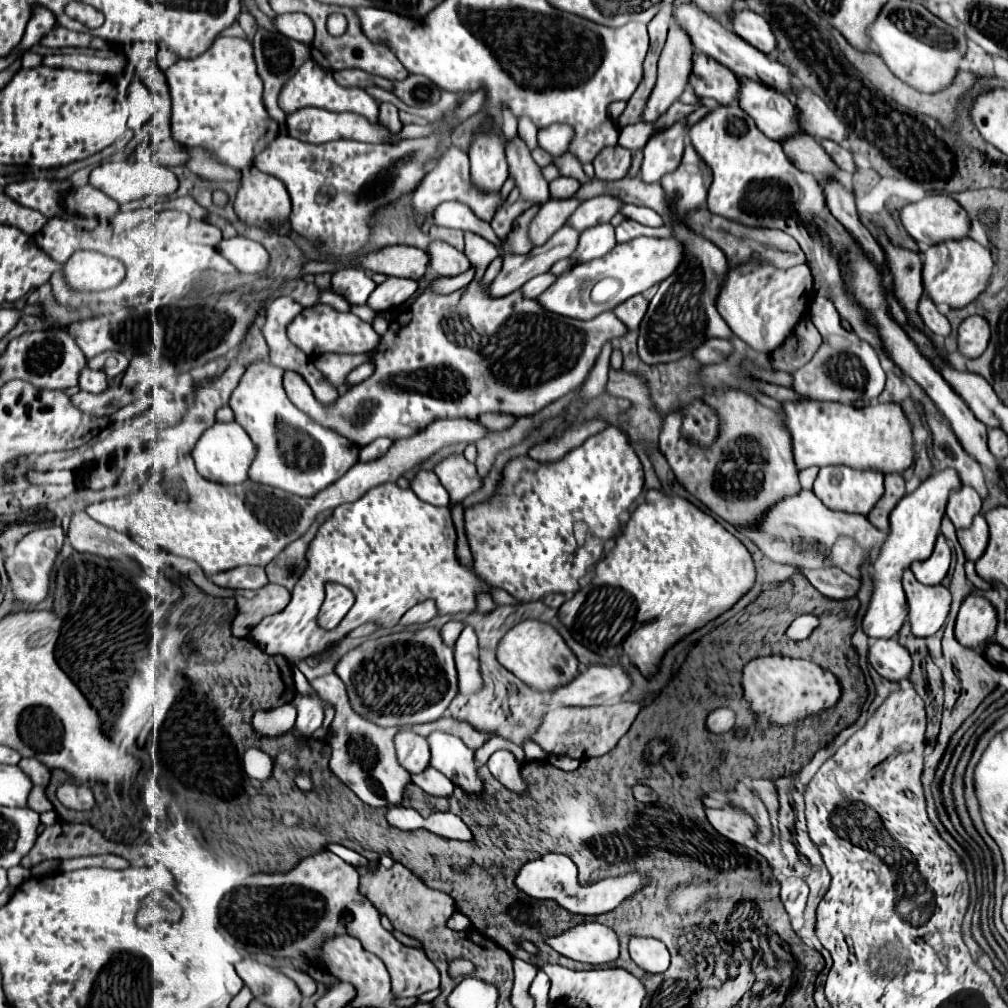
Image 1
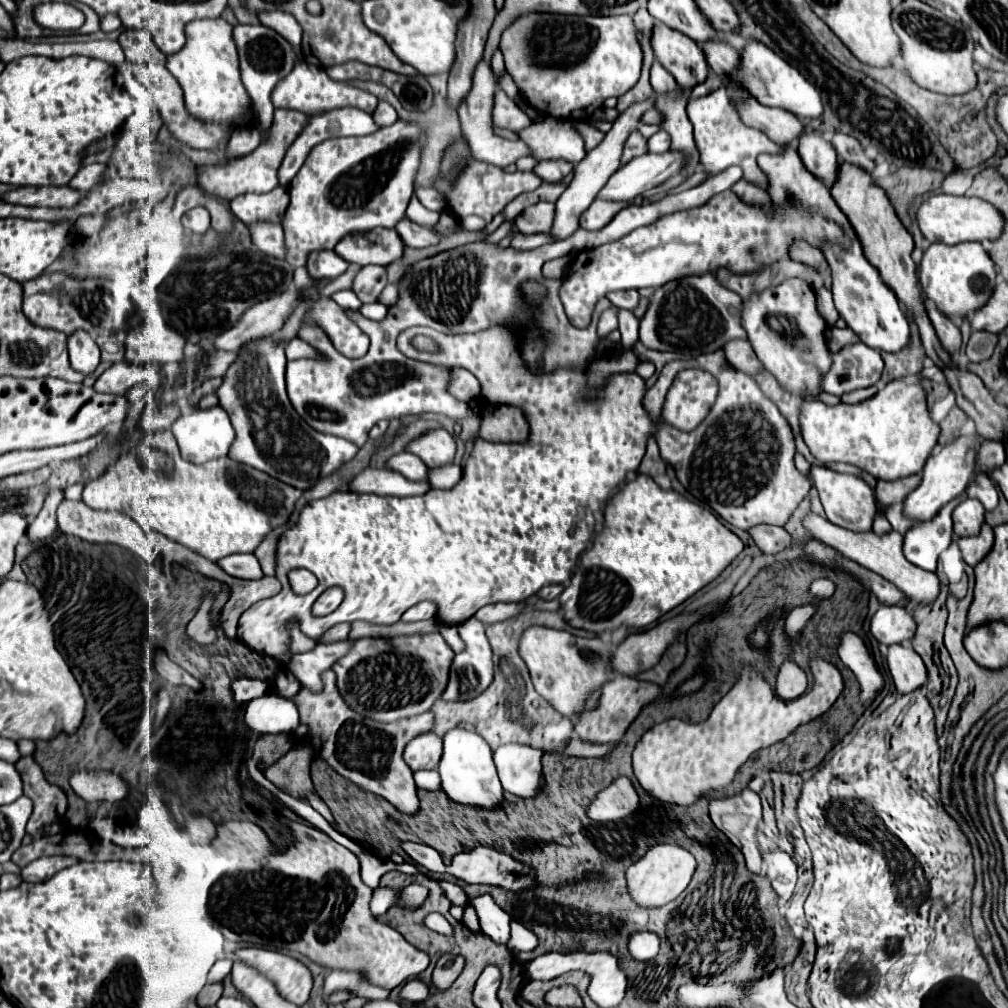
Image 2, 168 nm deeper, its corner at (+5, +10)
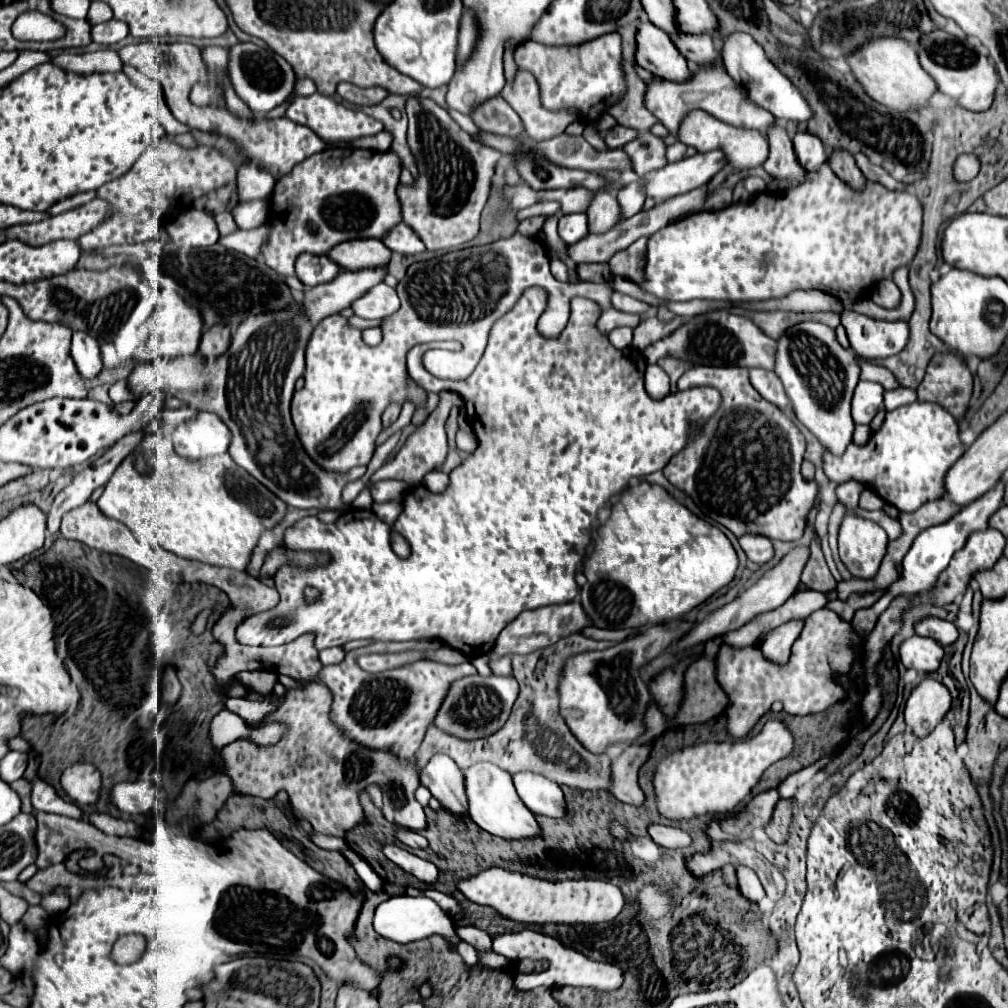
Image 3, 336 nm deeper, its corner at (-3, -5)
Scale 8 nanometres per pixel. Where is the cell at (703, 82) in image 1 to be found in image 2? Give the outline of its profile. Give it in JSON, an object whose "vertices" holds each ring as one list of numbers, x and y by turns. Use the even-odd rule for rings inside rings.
{"vertices":[[654,25,650,43,656,59,666,71,672,73,682,89,692,89,708,77,710,67,706,63,706,57,700,45,696,41,690,41,690,37,666,25]]}

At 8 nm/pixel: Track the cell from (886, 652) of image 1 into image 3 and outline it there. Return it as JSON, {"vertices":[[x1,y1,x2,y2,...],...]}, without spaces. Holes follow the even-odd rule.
{"vertices":[[922,678,906,700,904,716,908,728,916,736,926,736,950,708,950,692,944,684,932,678]]}

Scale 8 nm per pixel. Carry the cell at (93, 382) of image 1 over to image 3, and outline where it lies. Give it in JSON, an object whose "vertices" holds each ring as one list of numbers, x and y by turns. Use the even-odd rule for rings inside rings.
{"vertices":[[74,332,72,336,72,358,84,380,92,380,102,372,100,344,86,332]]}

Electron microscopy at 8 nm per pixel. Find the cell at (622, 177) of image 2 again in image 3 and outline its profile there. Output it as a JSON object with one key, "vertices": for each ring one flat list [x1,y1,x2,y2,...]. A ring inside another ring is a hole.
{"vertices":[[706,152,694,154,674,164,666,164,642,178,642,188,646,198,654,198,656,202,664,202,672,196,690,192,694,188,704,186,710,178,722,170,724,166,722,152]]}

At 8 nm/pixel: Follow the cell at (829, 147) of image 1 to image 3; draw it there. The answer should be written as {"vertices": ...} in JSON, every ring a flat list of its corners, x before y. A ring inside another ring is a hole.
{"vertices":[[856,154,854,158,856,158,856,164,858,164,858,168,862,170,862,174,866,176,868,182,878,182,878,184,886,186,888,190,902,190,902,188,904,188,902,182,894,180,894,178,892,178,892,176,890,176,882,166,874,166,866,156]]}

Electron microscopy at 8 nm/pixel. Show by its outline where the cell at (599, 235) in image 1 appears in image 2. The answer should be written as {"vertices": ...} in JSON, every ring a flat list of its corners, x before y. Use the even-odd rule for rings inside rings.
{"vertices":[[594,199,594,203,580,215,580,227,584,227,584,229,602,229,624,207,628,207,628,203,624,203,624,201]]}

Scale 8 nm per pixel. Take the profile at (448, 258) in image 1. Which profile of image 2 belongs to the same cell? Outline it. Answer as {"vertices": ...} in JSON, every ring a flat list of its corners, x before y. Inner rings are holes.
{"vertices":[[406,217,402,221,398,221,398,225,394,229,398,231,398,235,402,237,402,243,406,247,428,247,428,245,436,245,440,241,440,237,430,227,416,225,416,223,408,221]]}

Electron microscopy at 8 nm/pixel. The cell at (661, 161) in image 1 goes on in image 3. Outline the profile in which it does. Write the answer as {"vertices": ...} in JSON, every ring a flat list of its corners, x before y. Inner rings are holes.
{"vertices":[[674,142,672,146,666,148,666,158,668,158,668,162,678,162,678,160,682,160,682,158,686,158,686,156,694,156,694,154,696,154,694,148,690,148,690,146,682,144,682,142]]}

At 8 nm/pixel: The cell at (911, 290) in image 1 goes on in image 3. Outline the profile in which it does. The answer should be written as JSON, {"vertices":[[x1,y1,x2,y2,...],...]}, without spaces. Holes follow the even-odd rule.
{"vertices":[[832,152,830,154,830,168,834,170,834,174,846,182,850,188,854,190,864,190,866,186,866,178,862,176,862,172,858,172,858,166,852,158,852,154,848,152]]}

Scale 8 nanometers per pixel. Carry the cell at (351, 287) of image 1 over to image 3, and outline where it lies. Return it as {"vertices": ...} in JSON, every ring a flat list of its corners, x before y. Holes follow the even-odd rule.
{"vertices":[[302,254,296,260,296,276,306,286,318,286,334,280,340,272,340,266,334,264,328,256]]}

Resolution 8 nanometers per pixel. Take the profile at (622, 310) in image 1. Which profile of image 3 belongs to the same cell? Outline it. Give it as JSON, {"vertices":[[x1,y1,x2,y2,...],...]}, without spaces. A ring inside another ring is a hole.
{"vertices":[[612,292,612,306,620,312,628,312,628,314,636,314,636,316,642,316,644,312,650,310,650,304,636,300,632,296,620,294,620,292]]}

